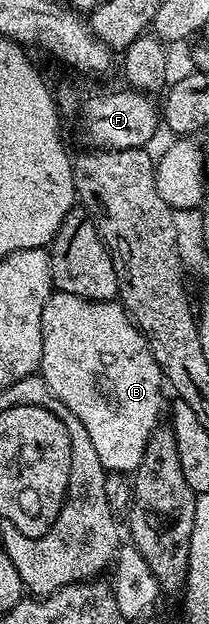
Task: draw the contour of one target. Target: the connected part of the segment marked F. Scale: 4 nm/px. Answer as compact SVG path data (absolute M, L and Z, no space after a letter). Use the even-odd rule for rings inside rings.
M136 89L125 91L109 91L106 95L93 95L89 100L82 102L81 111L81 139L84 146L89 149L131 149L144 148L145 143L153 139L153 134L159 127L159 107L152 103L146 92ZM85 103L85 104L84 104Z

